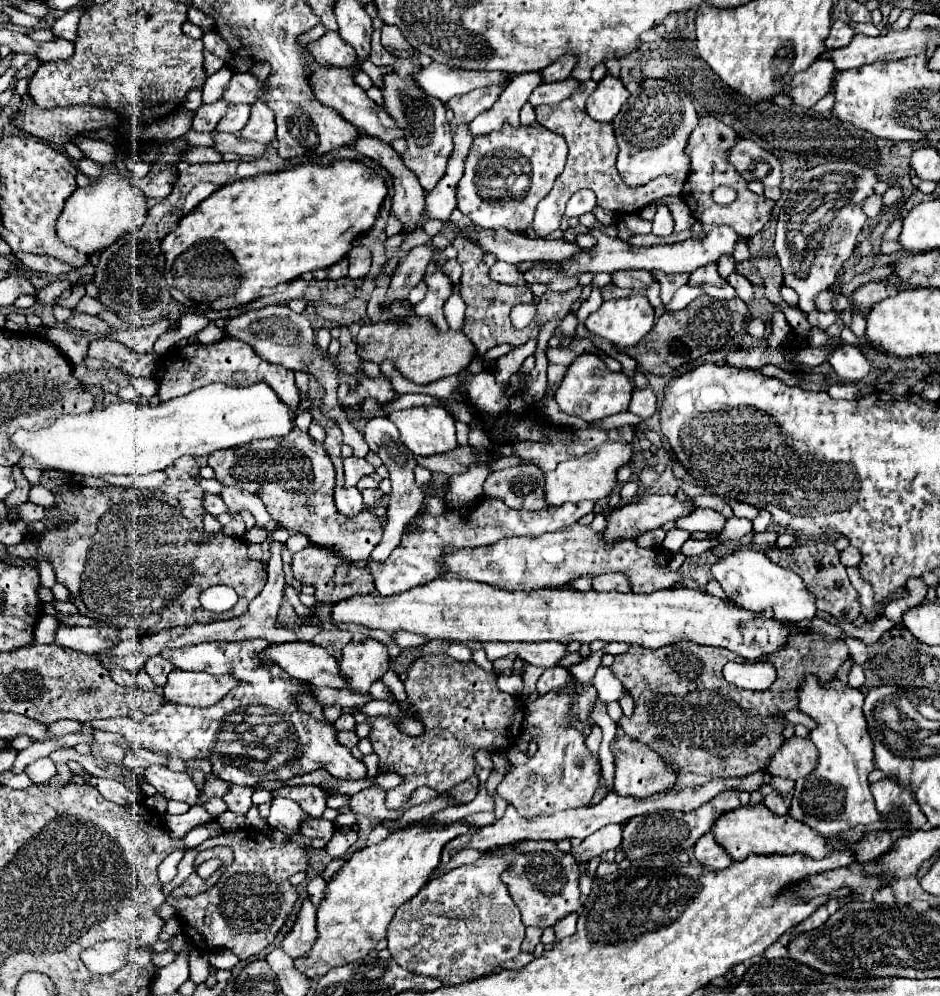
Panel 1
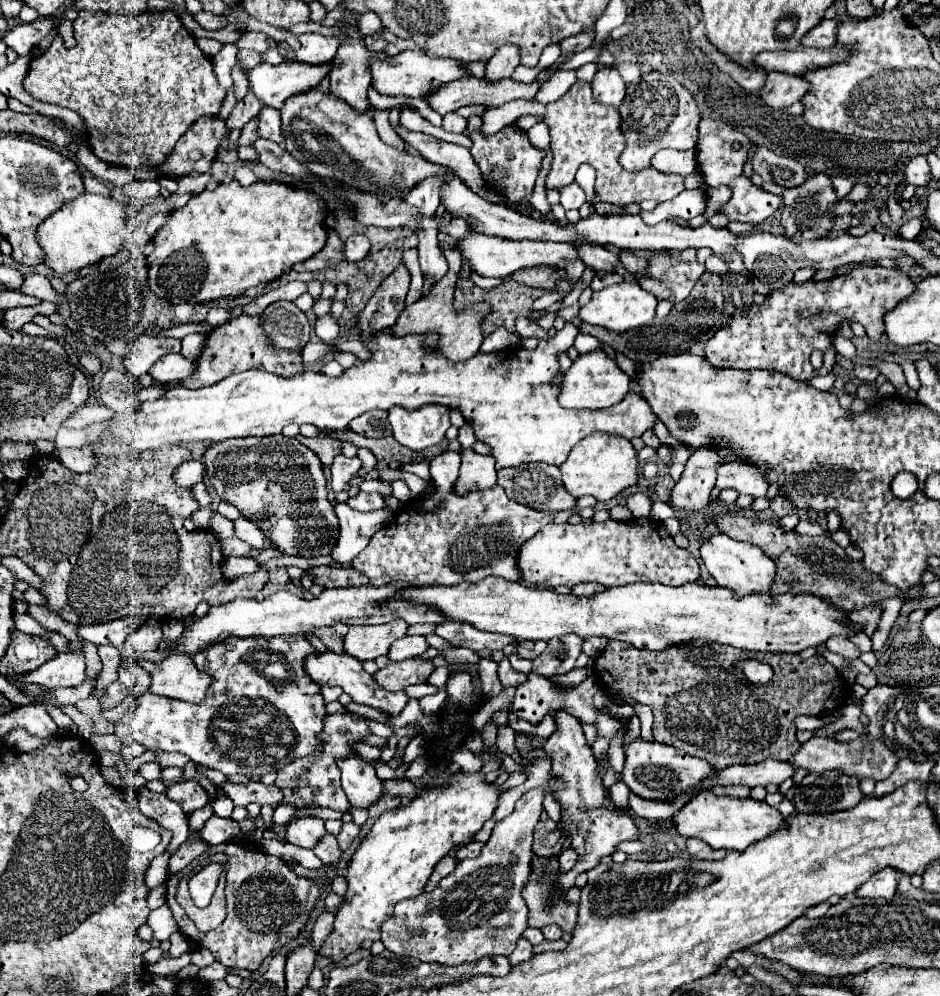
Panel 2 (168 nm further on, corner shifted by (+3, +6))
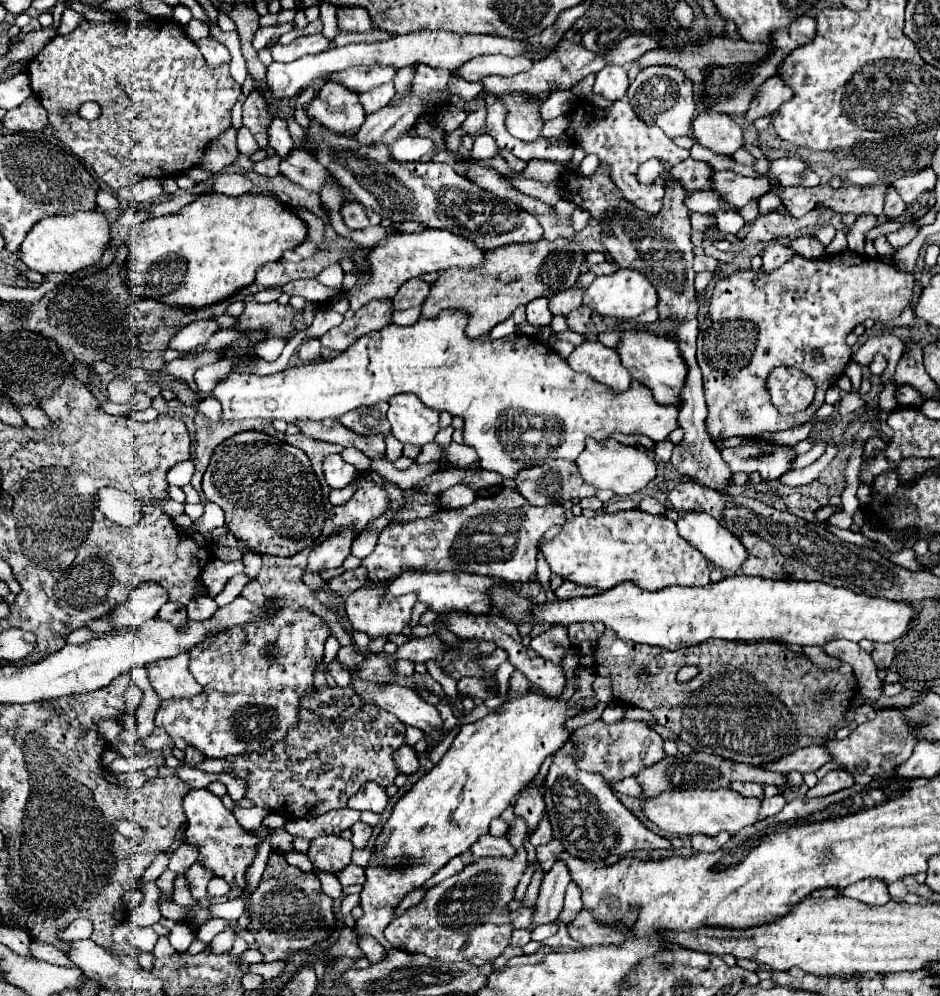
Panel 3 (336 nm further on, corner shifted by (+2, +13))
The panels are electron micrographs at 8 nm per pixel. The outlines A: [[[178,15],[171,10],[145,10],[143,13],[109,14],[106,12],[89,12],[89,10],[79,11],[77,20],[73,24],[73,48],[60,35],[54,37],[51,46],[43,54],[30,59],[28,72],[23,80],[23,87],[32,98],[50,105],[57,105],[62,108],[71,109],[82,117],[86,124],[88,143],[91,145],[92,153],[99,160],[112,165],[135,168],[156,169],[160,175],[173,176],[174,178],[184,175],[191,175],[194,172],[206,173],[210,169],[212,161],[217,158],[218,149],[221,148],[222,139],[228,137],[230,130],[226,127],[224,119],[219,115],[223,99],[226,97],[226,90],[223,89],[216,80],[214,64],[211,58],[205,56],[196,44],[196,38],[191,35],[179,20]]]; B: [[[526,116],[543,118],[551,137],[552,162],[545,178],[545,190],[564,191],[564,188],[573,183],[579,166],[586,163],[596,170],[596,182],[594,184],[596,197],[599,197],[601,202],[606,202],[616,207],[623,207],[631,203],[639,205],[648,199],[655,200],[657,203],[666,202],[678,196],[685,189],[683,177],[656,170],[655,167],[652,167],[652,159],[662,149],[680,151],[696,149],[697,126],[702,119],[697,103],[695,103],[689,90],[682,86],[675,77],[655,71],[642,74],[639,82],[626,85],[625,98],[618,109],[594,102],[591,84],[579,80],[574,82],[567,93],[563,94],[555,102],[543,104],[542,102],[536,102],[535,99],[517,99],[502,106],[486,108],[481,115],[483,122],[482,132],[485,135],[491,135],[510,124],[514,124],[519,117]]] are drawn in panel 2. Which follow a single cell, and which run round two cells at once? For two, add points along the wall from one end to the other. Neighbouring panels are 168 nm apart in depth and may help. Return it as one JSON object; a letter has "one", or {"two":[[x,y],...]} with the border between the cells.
{"A":{"two":[[218,115],[200,116],[178,138],[171,151],[156,169]]},"B":{"two":[[618,109],[624,138],[619,164],[629,171],[651,167]]}}

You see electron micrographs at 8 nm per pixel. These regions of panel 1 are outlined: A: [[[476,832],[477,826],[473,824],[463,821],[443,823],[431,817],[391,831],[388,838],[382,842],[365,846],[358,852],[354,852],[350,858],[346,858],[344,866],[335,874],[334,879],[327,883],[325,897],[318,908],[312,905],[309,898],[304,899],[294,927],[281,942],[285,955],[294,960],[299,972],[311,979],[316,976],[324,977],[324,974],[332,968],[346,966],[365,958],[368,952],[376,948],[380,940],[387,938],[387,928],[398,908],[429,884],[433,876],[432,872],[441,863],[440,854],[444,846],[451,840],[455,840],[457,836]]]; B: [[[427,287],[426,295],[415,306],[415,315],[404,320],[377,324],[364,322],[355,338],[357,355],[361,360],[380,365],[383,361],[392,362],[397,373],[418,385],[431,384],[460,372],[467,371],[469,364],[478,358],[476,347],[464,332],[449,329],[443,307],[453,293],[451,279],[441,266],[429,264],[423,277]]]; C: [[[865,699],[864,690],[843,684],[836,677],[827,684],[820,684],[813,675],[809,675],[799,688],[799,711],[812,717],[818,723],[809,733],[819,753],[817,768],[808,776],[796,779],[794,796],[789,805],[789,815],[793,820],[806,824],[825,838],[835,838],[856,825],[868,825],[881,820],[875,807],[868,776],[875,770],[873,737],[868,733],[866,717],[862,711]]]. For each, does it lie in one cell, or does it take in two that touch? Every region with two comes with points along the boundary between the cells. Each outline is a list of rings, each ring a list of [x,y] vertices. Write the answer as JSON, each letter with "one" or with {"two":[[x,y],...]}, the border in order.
{"A":{"two":[[317,908],[317,937],[311,950],[302,958],[294,961]]},"B":{"two":[[415,315],[426,316],[433,325],[444,331],[449,329]]},"C":"one"}

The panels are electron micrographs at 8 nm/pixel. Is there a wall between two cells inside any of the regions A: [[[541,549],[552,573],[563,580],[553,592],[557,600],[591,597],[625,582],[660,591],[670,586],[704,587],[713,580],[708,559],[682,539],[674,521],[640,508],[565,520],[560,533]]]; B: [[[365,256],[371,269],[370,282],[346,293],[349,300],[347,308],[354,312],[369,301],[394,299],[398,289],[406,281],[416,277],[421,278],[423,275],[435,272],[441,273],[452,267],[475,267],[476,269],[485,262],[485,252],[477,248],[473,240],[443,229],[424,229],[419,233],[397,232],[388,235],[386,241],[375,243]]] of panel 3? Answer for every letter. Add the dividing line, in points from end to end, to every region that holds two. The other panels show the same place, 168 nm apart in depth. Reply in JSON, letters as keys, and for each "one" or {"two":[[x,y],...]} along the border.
{"A":{"two":[[563,580],[567,579],[578,584],[594,586],[599,591]]},"B":"one"}

